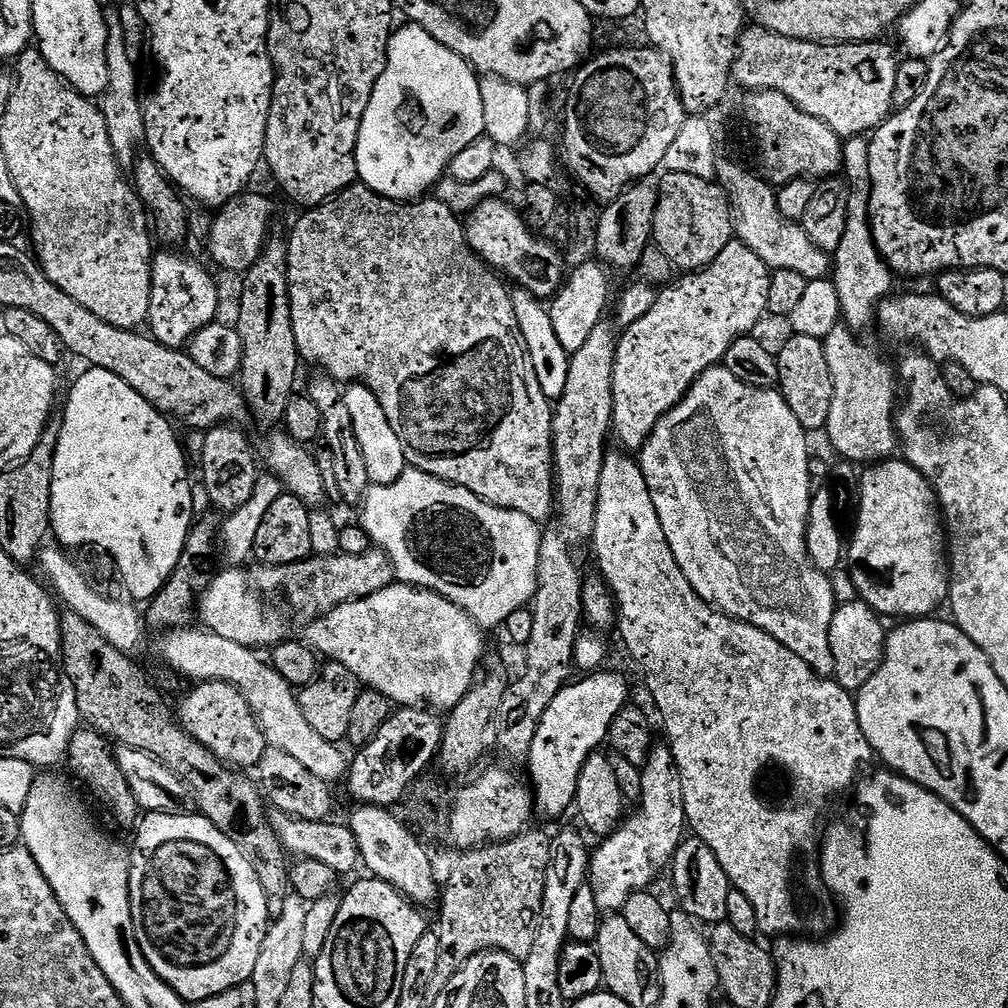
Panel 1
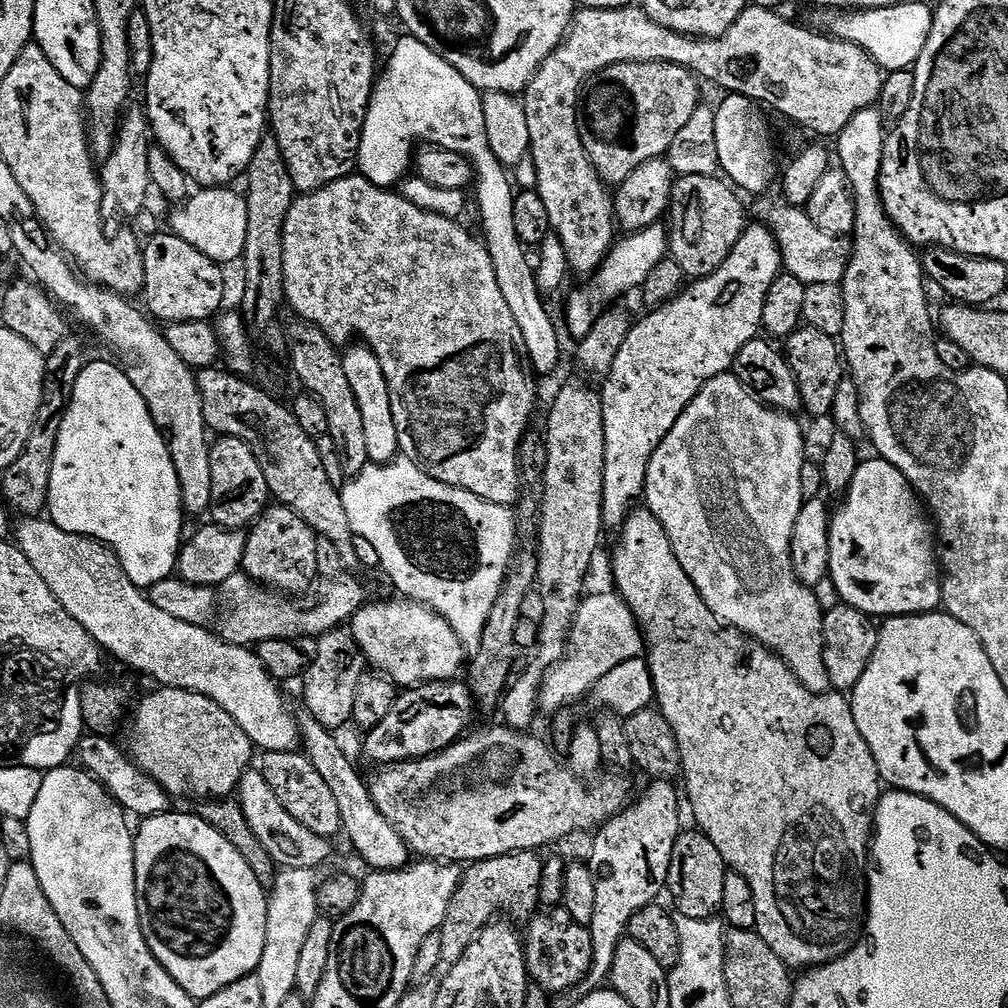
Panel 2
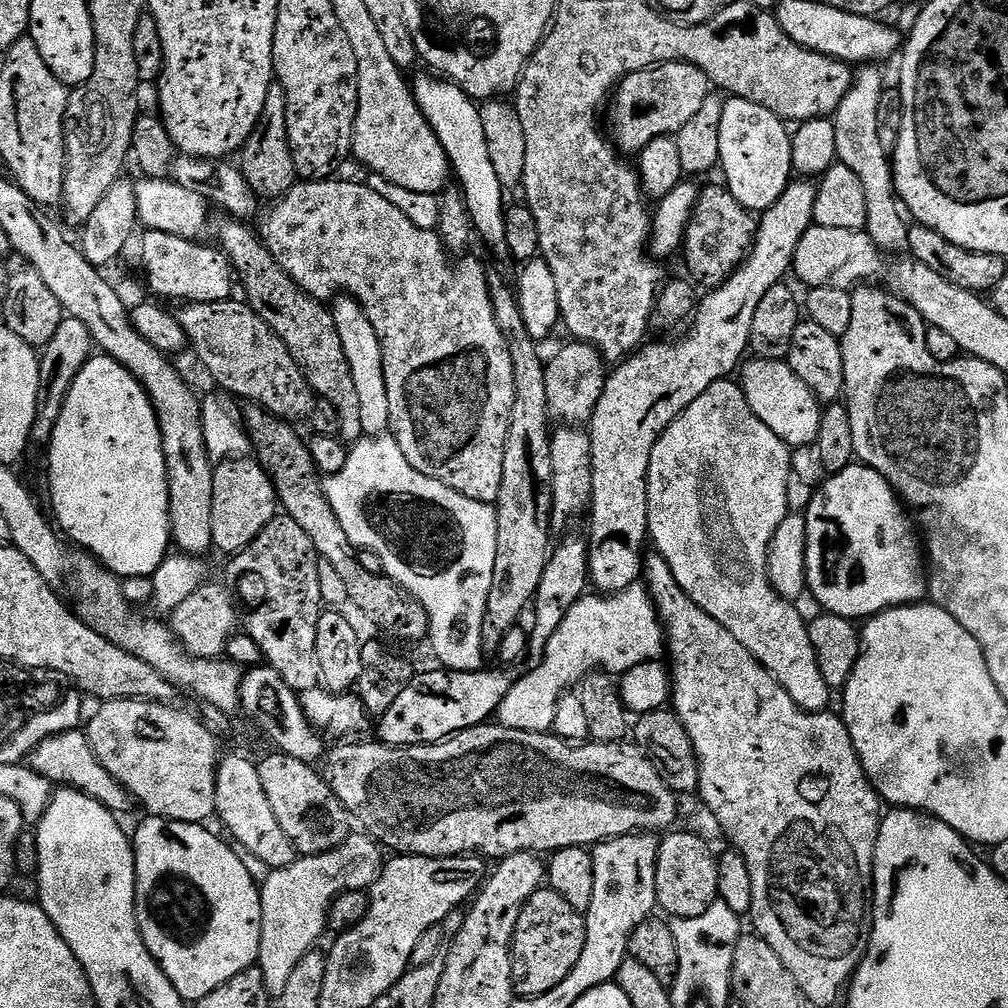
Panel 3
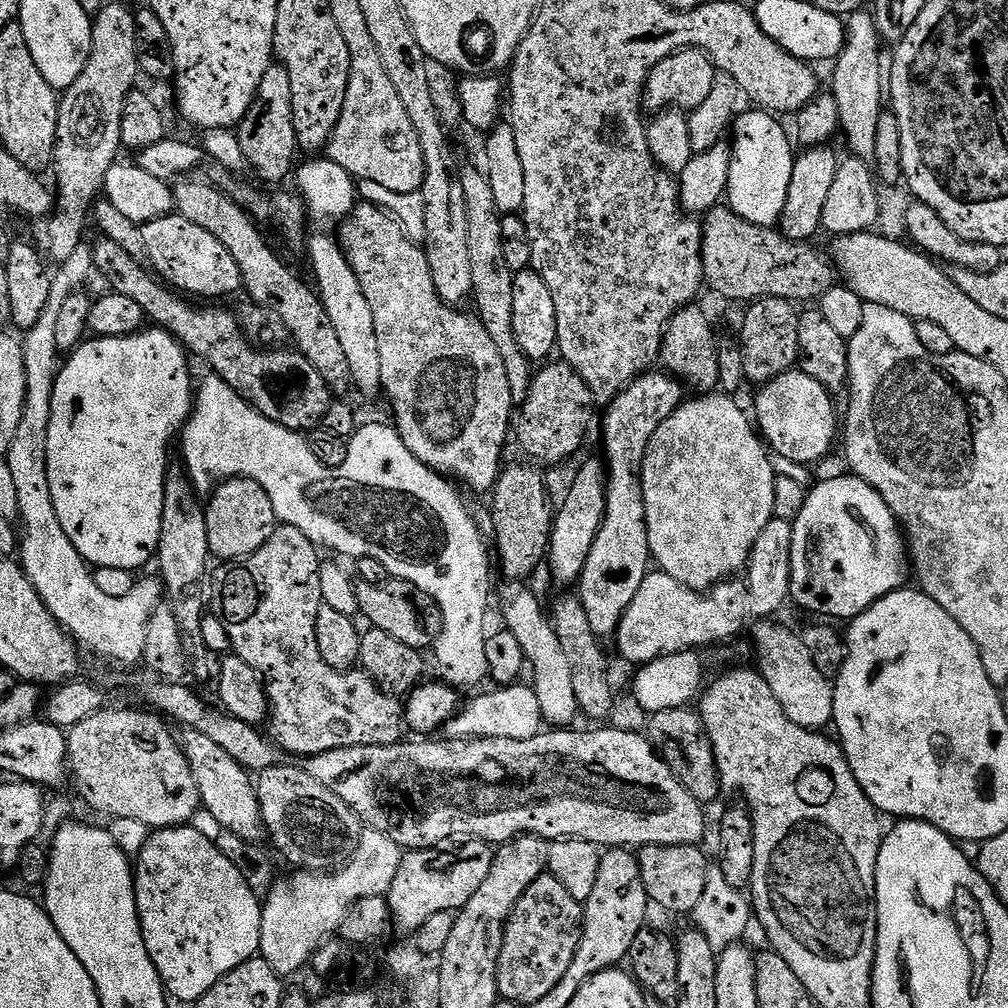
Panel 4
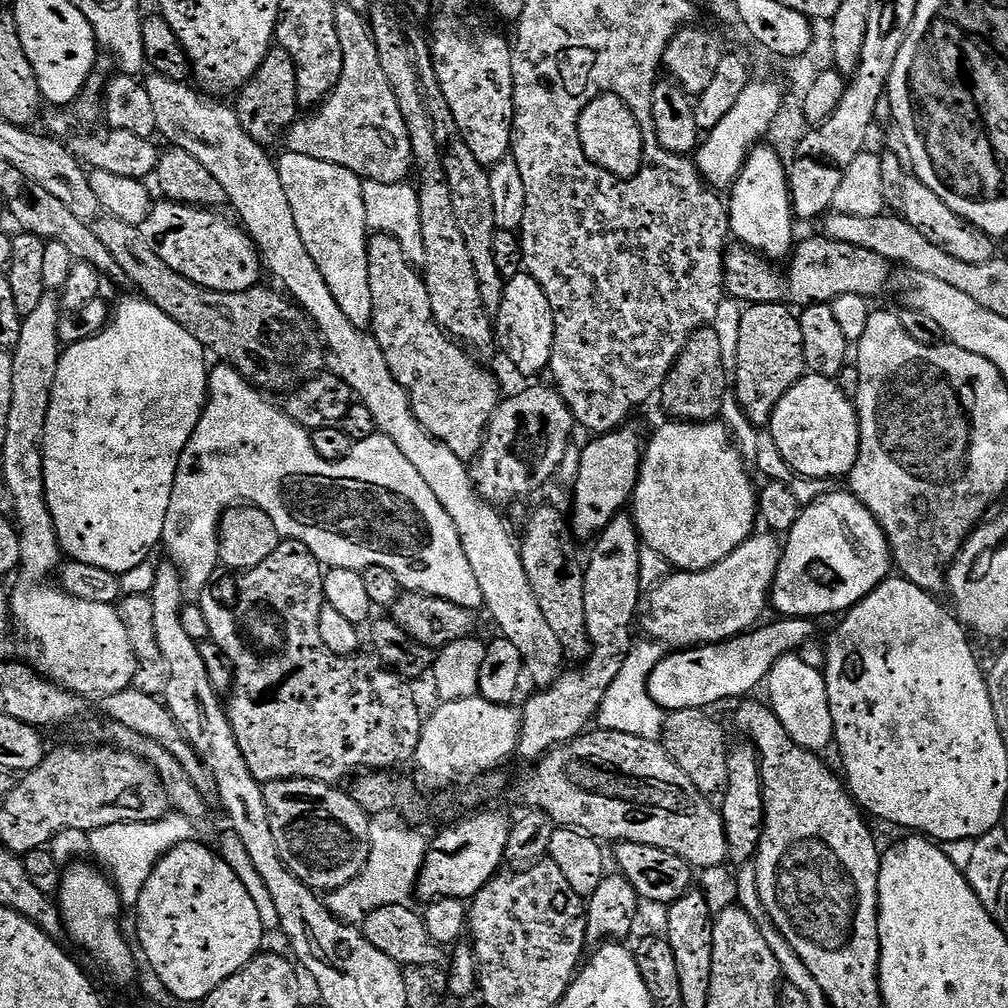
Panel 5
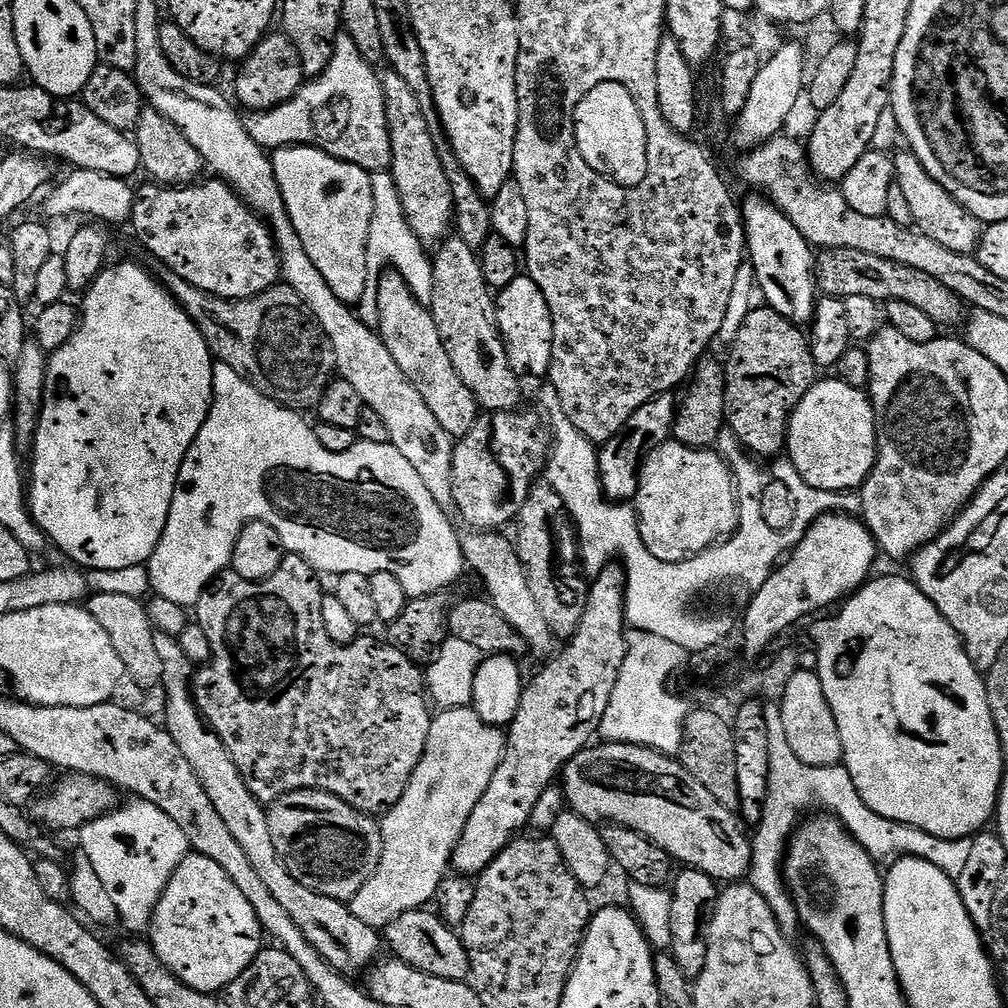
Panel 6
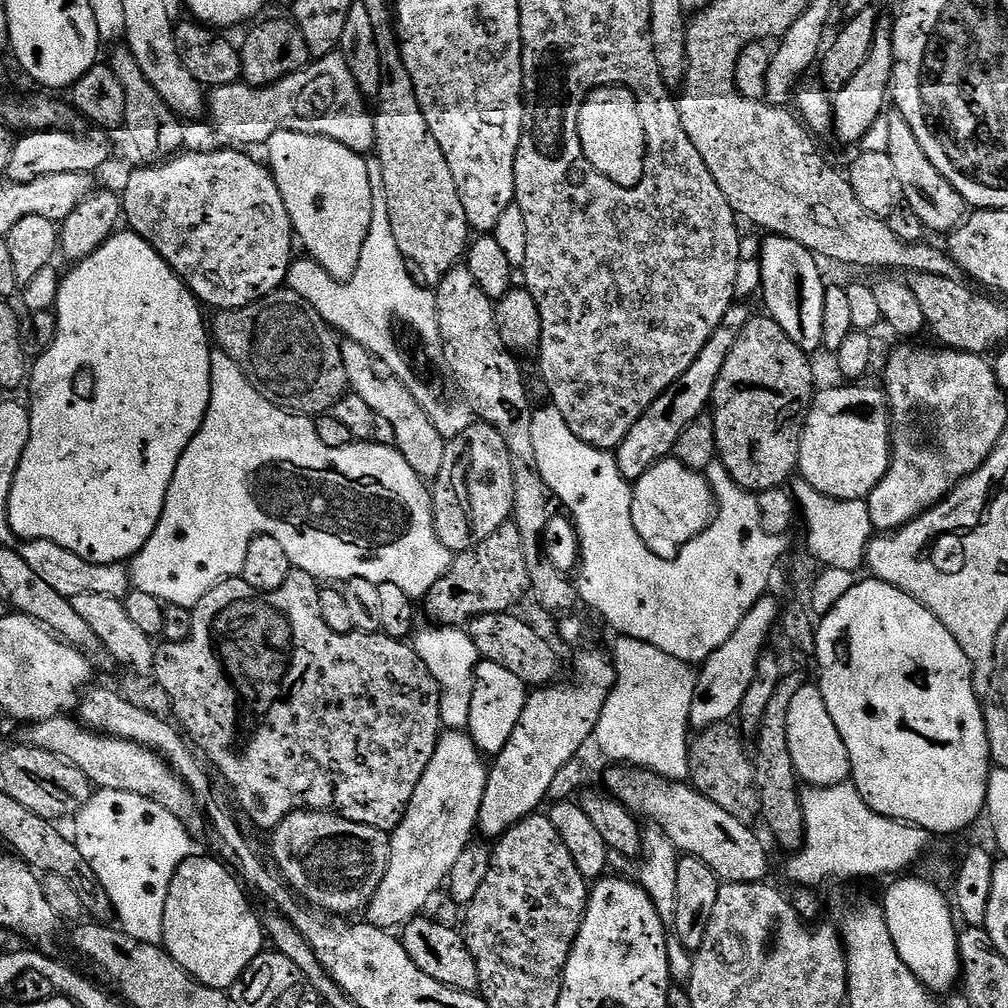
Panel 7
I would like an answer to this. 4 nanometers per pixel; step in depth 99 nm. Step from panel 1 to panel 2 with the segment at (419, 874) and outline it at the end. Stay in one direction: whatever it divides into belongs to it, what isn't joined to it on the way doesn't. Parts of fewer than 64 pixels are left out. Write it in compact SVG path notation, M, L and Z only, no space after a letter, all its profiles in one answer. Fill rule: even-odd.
M301 711L298 716L298 736L302 741L303 755L322 774L326 786L334 793L334 802L338 802L338 814L343 835L348 835L352 848L365 860L369 869L389 872L395 868L407 868L410 863L410 849L407 843L396 833L394 828L382 818L382 814L372 804L365 780L363 781L344 748L335 740L333 733L321 726L308 711ZM304 744L304 748L303 748ZM409 856L409 857L408 857Z

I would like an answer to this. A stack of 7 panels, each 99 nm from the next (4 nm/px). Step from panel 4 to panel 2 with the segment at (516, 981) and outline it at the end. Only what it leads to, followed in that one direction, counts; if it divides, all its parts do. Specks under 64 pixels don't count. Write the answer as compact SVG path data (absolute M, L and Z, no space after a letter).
M563 906L540 910L527 921L528 933L523 933L524 961L529 981L549 994L569 992L586 978L594 958L594 942L589 925L574 922Z

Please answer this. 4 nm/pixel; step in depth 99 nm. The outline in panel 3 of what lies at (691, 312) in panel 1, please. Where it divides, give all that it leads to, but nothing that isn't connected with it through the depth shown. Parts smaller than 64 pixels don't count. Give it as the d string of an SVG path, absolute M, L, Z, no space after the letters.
M793 179L778 198L778 202L774 202L774 206L770 206L762 213L758 220L756 240L753 242L747 258L726 283L711 289L705 295L708 297L705 300L703 297L699 301L694 319L691 321L692 329L689 330L685 340L676 340L673 344L645 343L627 360L619 361L611 369L608 381L604 383L602 398L598 398L598 406L592 411L590 421L592 533L587 533L586 539L588 541L590 584L597 593L621 592L641 579L646 563L644 543L647 545L650 540L648 535L650 454L654 450L658 438L662 438L665 430L686 411L690 402L702 398L702 394L706 394L706 390L710 390L710 386L714 386L714 382L731 377L741 367L750 348L750 326L754 326L754 314L758 310L758 302L762 302L766 290L781 283L785 279L784 275L787 272L789 275L793 271L792 259L798 250L798 242L802 242L806 230L810 230L813 226L816 187L817 185L811 179Z

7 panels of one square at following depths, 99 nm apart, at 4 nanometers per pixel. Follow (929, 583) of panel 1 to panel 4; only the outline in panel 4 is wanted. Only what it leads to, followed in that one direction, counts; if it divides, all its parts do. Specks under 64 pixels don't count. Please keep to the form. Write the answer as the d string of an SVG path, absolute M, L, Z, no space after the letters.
M849 474L829 481L821 480L814 484L813 488L807 489L808 497L802 506L802 514L798 514L798 518L792 521L792 569L790 570L792 594L790 600L793 605L796 603L798 607L805 608L808 612L821 612L824 616L837 616L838 619L844 620L843 622L848 622L862 615L875 600L886 598L891 592L897 592L898 589L905 587L906 541L900 525L896 523L890 506L886 506L882 494L878 494L878 490L874 490L874 486L870 486L862 478Z

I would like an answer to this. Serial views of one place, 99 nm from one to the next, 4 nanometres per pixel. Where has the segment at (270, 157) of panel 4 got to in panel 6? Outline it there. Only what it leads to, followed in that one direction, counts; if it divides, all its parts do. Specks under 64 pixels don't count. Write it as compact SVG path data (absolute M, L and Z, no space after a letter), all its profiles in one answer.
M280 30L269 31L268 35L263 36L252 53L244 57L239 68L234 100L241 109L249 108L247 111L252 114L269 112L271 108L290 102L306 83L302 58L298 58L298 46L294 46L294 42L290 42L290 38Z

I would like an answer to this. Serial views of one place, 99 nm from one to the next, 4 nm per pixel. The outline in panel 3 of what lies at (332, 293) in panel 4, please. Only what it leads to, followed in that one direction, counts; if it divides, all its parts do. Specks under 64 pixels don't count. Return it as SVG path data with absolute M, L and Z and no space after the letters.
M337 295L331 301L330 311L338 326L338 338L342 338L342 350L346 350L346 362L350 362L354 386L358 389L364 436L379 438L390 428L390 398L386 394L384 355L378 342L378 334L374 334L374 326L370 326L370 318L366 318L364 307L350 295Z

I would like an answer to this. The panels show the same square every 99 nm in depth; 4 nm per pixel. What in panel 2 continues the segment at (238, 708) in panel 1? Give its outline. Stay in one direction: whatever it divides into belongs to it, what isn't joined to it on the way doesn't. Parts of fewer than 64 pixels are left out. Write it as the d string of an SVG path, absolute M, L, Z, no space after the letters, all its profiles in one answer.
M163 686L155 690L157 692L150 693L137 706L136 721L128 728L126 752L132 763L159 784L169 797L188 796L192 791L204 796L200 798L231 797L239 789L244 773L249 771L251 764L248 763L254 760L254 745L246 730L242 730L242 726L238 726L238 722L234 722L234 718L230 718L222 706L202 694Z

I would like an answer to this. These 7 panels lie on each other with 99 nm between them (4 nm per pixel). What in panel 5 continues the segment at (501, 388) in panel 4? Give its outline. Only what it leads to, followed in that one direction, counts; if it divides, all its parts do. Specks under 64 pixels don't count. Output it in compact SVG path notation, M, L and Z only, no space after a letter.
M376 234L369 239L368 269L370 294L374 294L374 314L370 332L382 342L390 374L394 374L396 381L408 391L414 418L418 418L422 427L438 442L450 446L450 450L454 450L458 458L466 462L475 460L484 445L484 435L488 432L490 418L502 399L495 378L472 357L475 355L471 351L465 350L436 325L436 319L430 310L430 294L424 285L423 275L408 261L402 246L398 246L395 238Z

